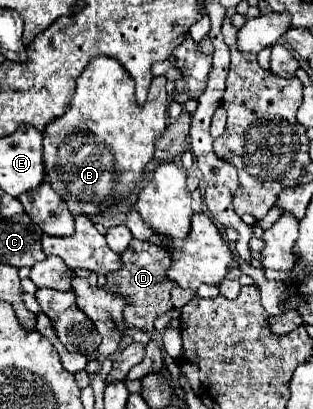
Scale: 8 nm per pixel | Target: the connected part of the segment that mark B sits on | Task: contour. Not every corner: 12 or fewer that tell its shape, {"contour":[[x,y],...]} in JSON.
{"contour":[[115,59],[81,73],[43,131],[49,185],[73,217],[143,181],[167,129],[165,77],[137,105]]}

